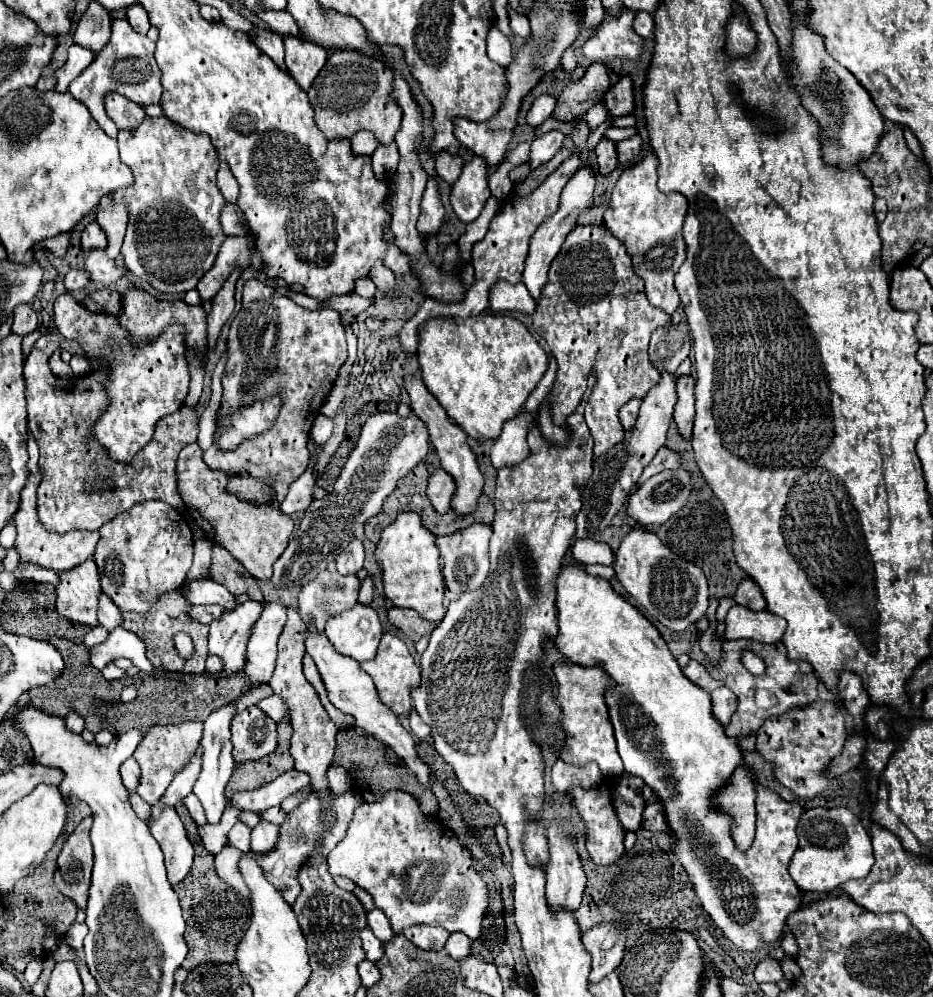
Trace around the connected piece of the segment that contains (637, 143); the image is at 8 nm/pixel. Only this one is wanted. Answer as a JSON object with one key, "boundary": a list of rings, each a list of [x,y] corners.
{"boundary":[[[634,135],[634,137],[626,139],[626,141],[618,141],[616,151],[618,151],[618,161],[620,163],[628,163],[628,161],[638,159],[640,153],[642,153],[642,137]]]}

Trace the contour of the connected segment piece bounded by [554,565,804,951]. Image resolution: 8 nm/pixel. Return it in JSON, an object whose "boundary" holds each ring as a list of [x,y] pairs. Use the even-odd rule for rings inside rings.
{"boundary":[[[564,567],[558,575],[558,635],[554,637],[554,643],[556,647],[576,665],[586,665],[586,667],[600,667],[602,671],[606,671],[606,675],[610,675],[614,681],[616,681],[616,687],[610,689],[606,693],[606,703],[610,707],[610,715],[614,715],[616,719],[612,721],[614,725],[614,731],[616,731],[616,741],[618,741],[618,727],[626,727],[626,735],[630,741],[618,741],[618,753],[624,761],[624,771],[630,773],[630,775],[638,775],[640,779],[644,779],[644,783],[656,793],[656,797],[660,799],[660,805],[664,807],[664,817],[666,817],[666,823],[668,823],[668,829],[670,829],[670,839],[672,839],[672,851],[674,855],[680,859],[682,867],[686,869],[686,875],[690,879],[690,883],[694,885],[694,891],[698,895],[698,899],[702,901],[702,907],[704,911],[712,917],[712,921],[724,931],[724,935],[738,947],[738,949],[744,949],[744,951],[758,951],[762,947],[772,947],[776,945],[778,939],[784,937],[784,929],[786,929],[786,919],[790,913],[794,913],[798,907],[800,907],[800,899],[802,899],[802,891],[796,887],[796,883],[792,881],[792,877],[788,877],[788,863],[798,847],[798,835],[796,835],[796,825],[804,813],[804,809],[798,805],[798,803],[792,803],[792,801],[784,801],[774,789],[770,787],[764,787],[762,783],[756,781],[756,837],[750,845],[748,851],[740,851],[730,835],[730,829],[732,829],[732,817],[726,813],[726,811],[720,811],[714,803],[714,799],[718,797],[718,793],[730,783],[734,771],[738,767],[744,767],[744,753],[740,751],[738,747],[738,737],[730,737],[726,735],[726,727],[720,725],[720,721],[712,715],[712,699],[710,699],[710,693],[704,691],[702,687],[696,687],[696,683],[692,683],[680,669],[680,665],[676,663],[676,659],[672,657],[666,641],[662,639],[662,635],[658,633],[658,629],[636,609],[632,607],[628,601],[624,601],[624,597],[620,597],[618,593],[612,591],[610,583],[602,577],[592,577],[588,575],[586,571],[572,567]]]}

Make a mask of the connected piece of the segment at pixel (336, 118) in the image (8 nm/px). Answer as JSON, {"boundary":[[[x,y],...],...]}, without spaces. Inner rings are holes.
{"boundary":[[[334,51],[324,69],[318,73],[318,77],[314,79],[312,87],[308,89],[308,97],[310,97],[310,105],[316,113],[314,121],[320,127],[320,131],[328,137],[328,139],[350,139],[356,131],[366,129],[370,133],[376,135],[376,139],[380,143],[392,143],[394,135],[400,129],[400,121],[402,121],[402,111],[400,107],[392,101],[390,97],[390,87],[392,87],[392,71],[386,69],[380,61],[366,57],[366,55],[358,55],[356,51]]]}

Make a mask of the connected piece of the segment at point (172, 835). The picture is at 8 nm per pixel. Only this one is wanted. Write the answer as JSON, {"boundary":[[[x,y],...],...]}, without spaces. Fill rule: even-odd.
{"boundary":[[[172,807],[164,809],[162,815],[152,823],[150,833],[158,841],[162,853],[164,853],[168,881],[172,885],[180,883],[192,867],[194,849],[186,837],[186,831],[184,831],[184,825],[182,825],[178,813]]]}

